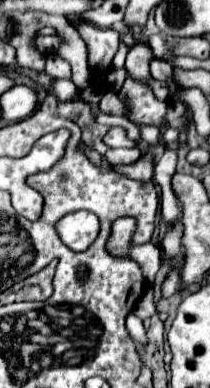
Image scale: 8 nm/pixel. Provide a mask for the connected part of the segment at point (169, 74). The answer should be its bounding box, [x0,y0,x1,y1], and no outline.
[149,59,173,81]

